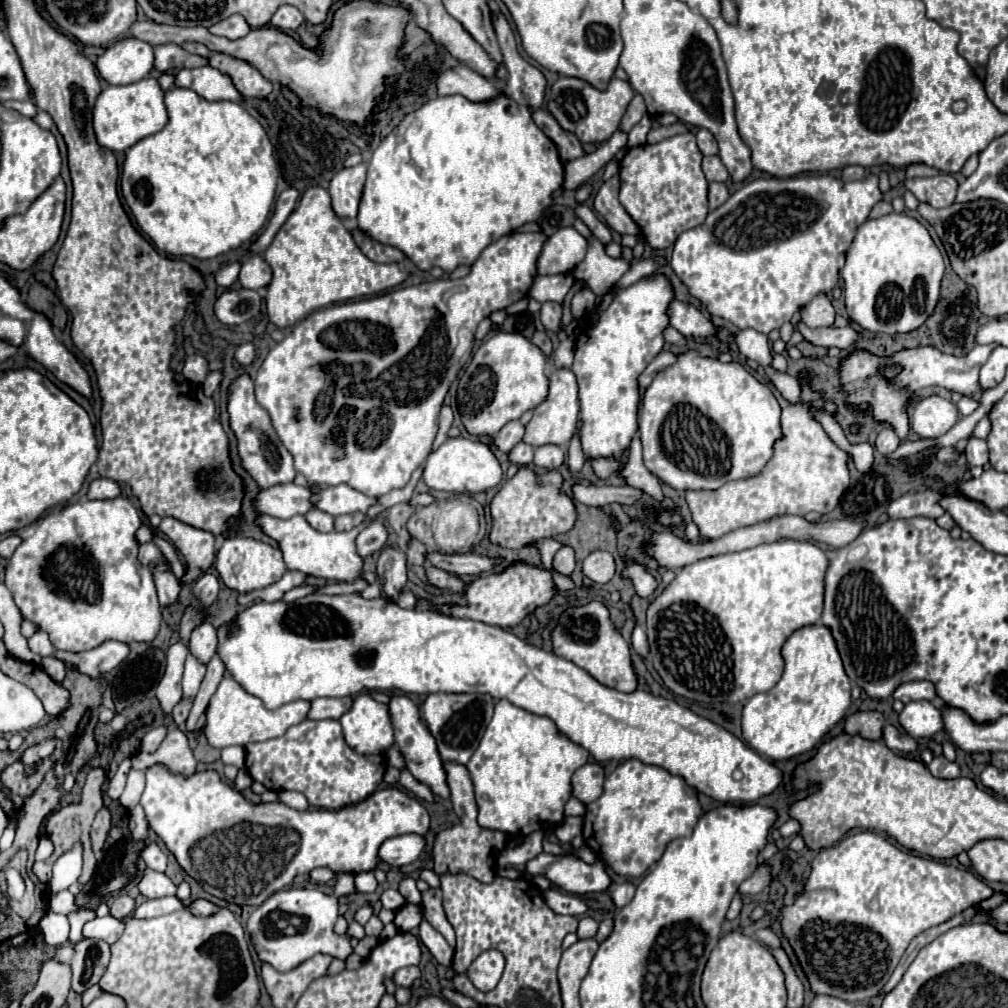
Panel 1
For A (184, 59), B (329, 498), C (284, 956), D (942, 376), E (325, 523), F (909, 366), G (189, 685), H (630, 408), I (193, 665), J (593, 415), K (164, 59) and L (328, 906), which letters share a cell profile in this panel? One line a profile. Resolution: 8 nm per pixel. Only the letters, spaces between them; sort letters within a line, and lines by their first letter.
A K
B
C L
D F
E
G I
H J

